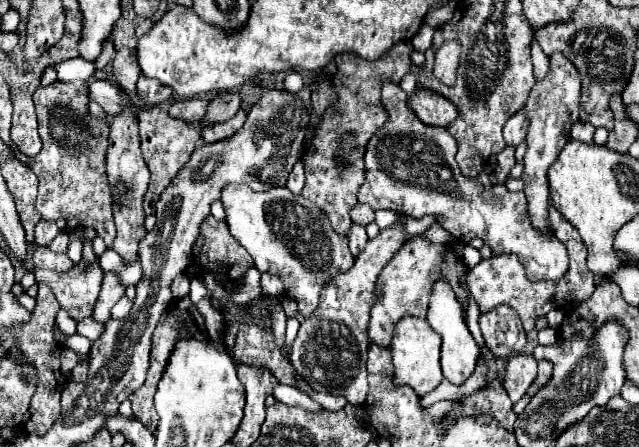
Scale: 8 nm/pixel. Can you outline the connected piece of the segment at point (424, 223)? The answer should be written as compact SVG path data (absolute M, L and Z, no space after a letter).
M408 216L408 222L406 222L406 226L408 226L408 238L410 238L412 234L422 234L422 232L426 232L432 224L438 224L438 220L436 220L434 216L426 216L426 218L420 218L420 220L414 220L414 218Z

